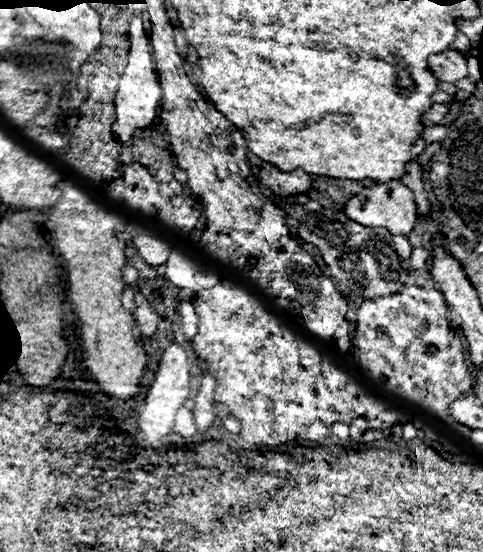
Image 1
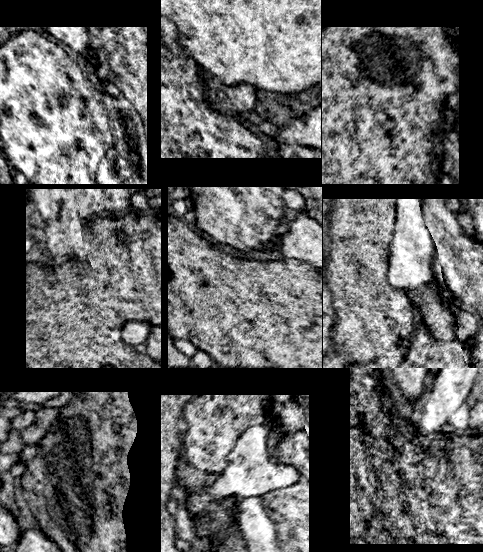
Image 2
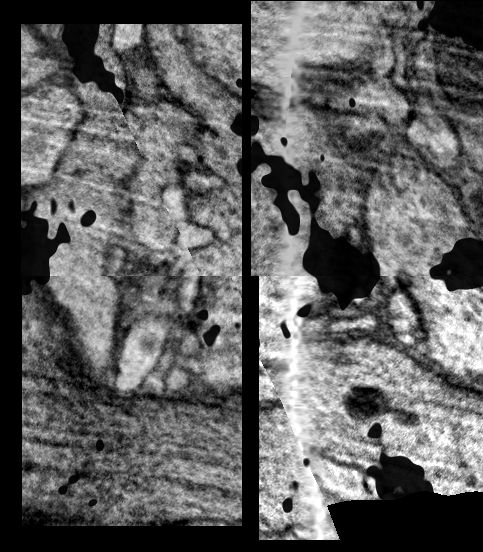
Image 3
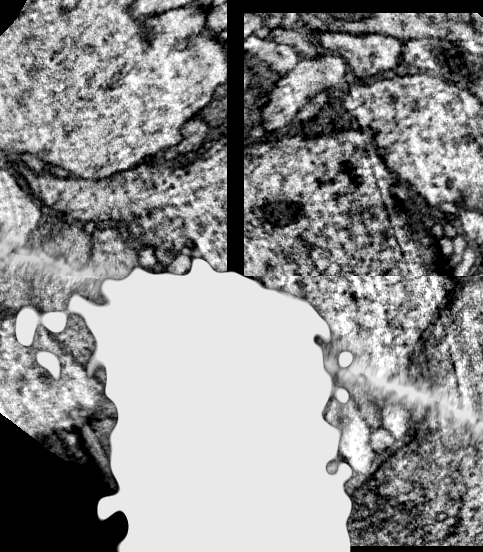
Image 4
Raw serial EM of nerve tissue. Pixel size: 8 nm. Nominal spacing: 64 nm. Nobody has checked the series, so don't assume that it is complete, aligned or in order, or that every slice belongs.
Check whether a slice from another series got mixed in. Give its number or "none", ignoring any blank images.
none

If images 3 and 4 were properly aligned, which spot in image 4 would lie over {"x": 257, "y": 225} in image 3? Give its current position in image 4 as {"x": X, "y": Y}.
{"x": 294, "y": 255}

